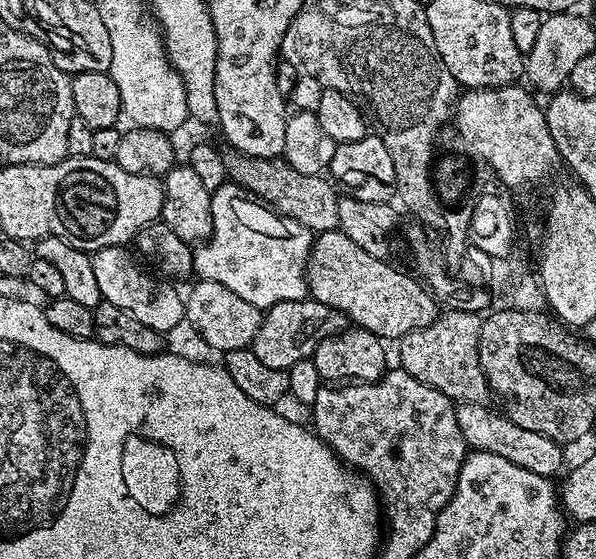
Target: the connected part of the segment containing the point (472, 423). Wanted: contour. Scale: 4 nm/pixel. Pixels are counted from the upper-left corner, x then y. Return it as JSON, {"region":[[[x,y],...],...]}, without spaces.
{"region":[[[463,402],[456,409],[456,424],[460,424],[460,432],[464,432],[464,440],[470,450],[496,452],[496,456],[504,456],[504,460],[512,460],[512,464],[520,464],[520,468],[528,468],[528,472],[540,472],[546,477],[557,475],[562,466],[563,447],[548,436],[540,436],[540,432],[528,432],[528,428],[520,428],[505,413],[497,414],[489,410],[489,405],[481,402]]]}

